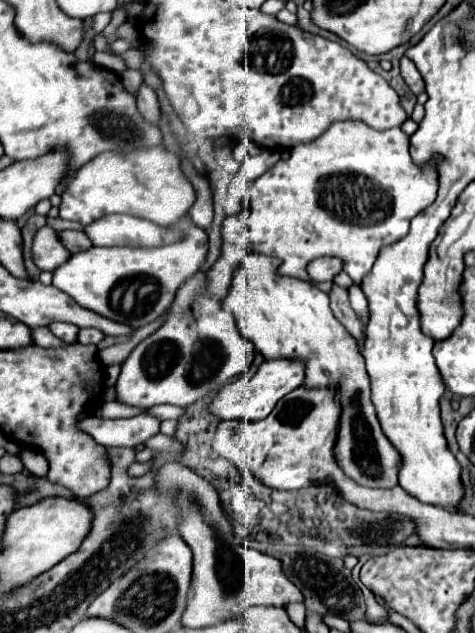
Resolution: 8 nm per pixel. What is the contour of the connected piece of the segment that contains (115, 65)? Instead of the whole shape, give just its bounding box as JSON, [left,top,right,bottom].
[92,52,125,73]

